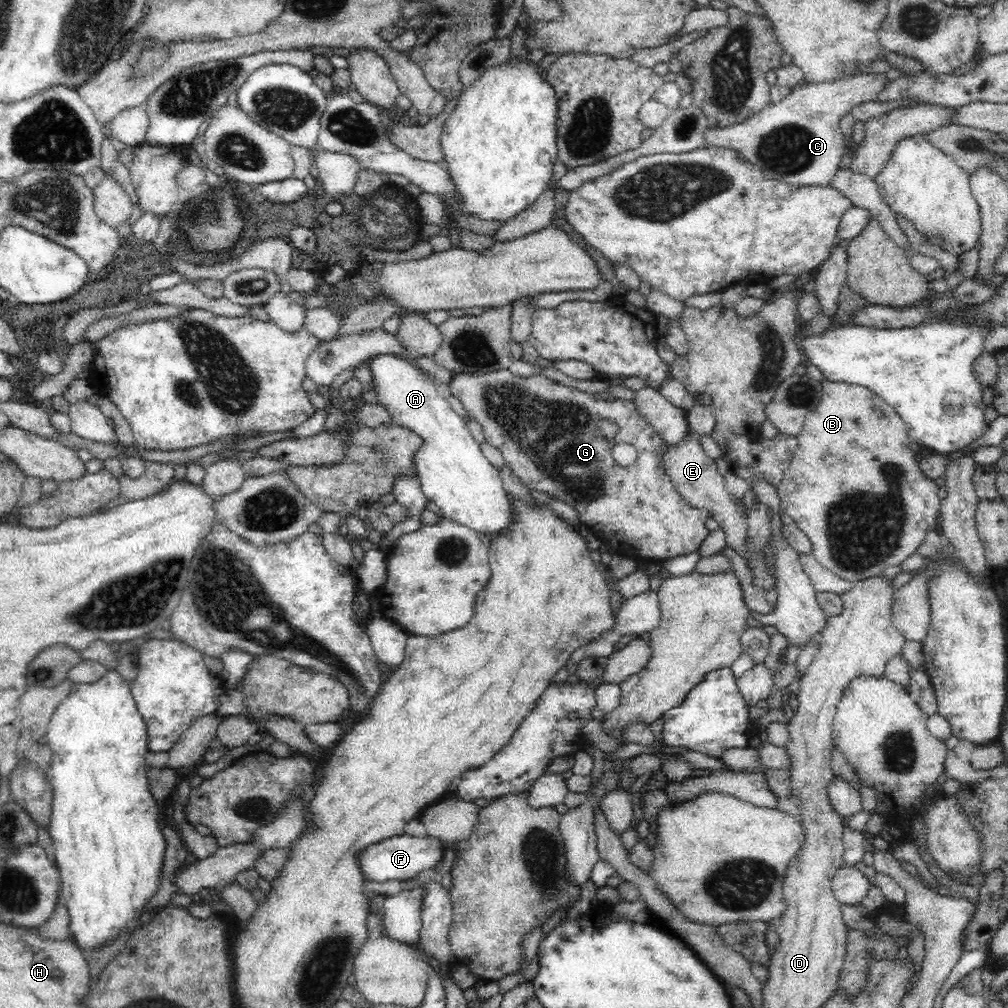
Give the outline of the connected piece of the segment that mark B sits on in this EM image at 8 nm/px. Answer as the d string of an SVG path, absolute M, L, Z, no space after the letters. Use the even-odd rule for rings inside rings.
M822 380L823 390L820 403L816 410L806 416L806 421L801 434L797 437L797 450L792 458L790 467L784 472L780 484L775 488L776 495L780 499L780 510L783 516L798 526L799 530L810 540L811 553L824 569L832 571L842 579L850 582L866 580L881 574L888 567L901 565L908 556L917 552L918 547L924 540L930 528L939 524L939 510L942 499L938 495L939 487L934 480L926 477L916 462L915 452L911 450L910 440L907 436L906 426L896 409L891 408L874 391L867 390L862 386L849 386L844 382L830 382Z

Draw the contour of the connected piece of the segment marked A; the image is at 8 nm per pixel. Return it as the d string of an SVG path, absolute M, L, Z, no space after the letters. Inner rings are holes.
M378 354L365 364L371 374L371 389L376 392L378 405L391 415L391 425L409 430L422 439L420 449L413 455L415 463L414 477L429 502L434 502L441 510L443 517L469 527L471 530L489 532L492 535L510 527L513 522L512 505L508 493L502 488L502 481L492 464L483 456L480 445L471 438L467 425L455 414L450 403L438 394L433 379L412 361L392 354Z

